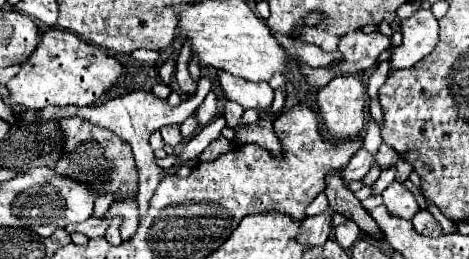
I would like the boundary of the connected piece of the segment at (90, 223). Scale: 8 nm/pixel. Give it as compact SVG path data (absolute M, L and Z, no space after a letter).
M108 210L104 218L94 218L94 216L92 216L92 218L88 218L88 220L82 222L82 224L70 224L70 226L66 226L66 230L68 230L70 234L82 232L82 234L88 236L88 238L98 238L98 236L104 236L104 232L106 232L108 224L112 222L112 218L114 218L114 210Z

